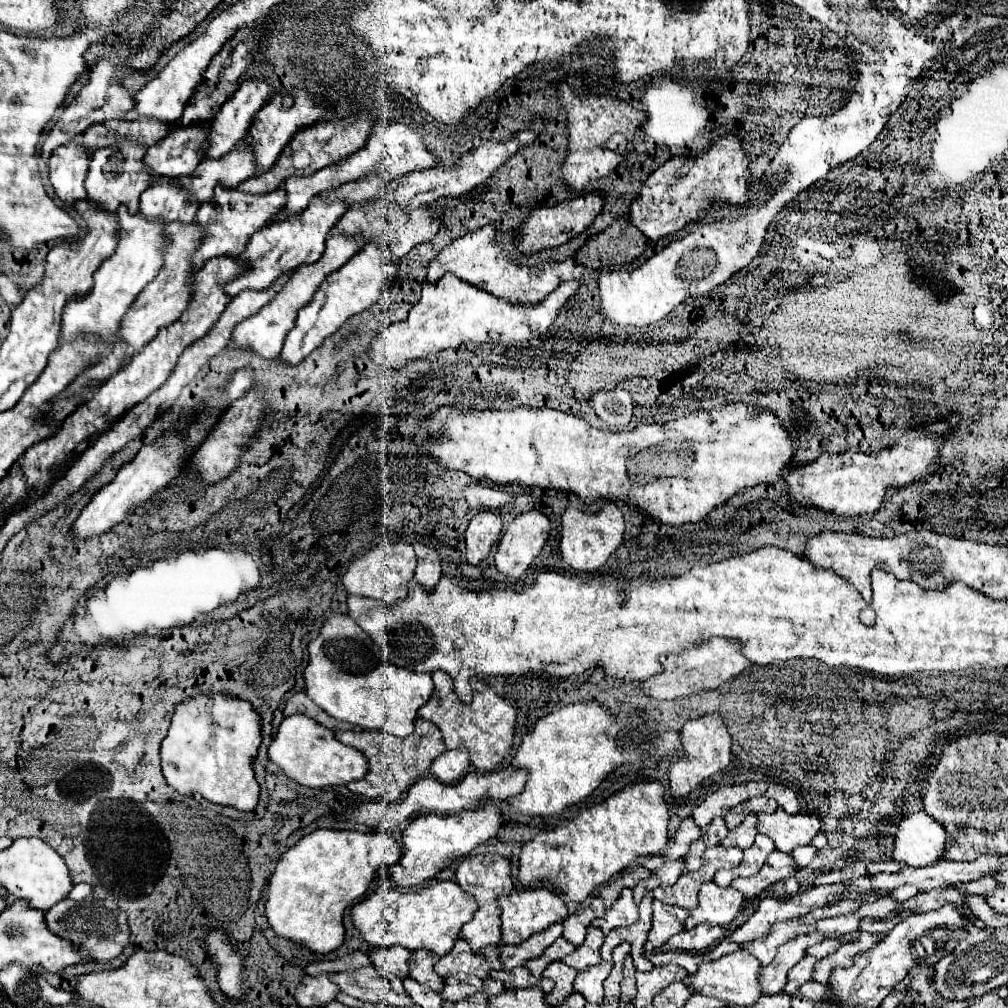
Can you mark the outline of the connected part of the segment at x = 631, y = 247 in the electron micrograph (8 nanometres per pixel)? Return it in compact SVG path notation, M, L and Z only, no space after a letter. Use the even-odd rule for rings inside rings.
M620 217L608 229L590 237L576 253L578 263L584 267L606 267L626 265L640 257L646 249L648 239L636 229L628 217Z

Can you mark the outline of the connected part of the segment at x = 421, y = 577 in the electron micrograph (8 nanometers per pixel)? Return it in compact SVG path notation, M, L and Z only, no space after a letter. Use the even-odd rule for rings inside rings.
M416 543L414 545L416 549L416 571L414 571L414 579L424 585L426 589L432 589L438 579L440 579L440 557L438 557L438 551L424 545L424 543Z

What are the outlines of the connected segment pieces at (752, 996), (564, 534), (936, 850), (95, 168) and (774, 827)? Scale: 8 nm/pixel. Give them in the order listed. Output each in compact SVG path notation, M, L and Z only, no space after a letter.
M736 951L736 953L720 957L718 961L710 961L710 963L700 965L698 973L692 975L692 985L694 985L696 993L722 999L730 1007L736 1007L736 1005L752 1007L762 997L760 971L762 971L762 963L756 957L752 957L746 951Z
M606 503L598 513L584 513L580 509L566 509L562 515L560 553L574 571L596 571L622 545L624 517L614 503Z
M912 813L898 825L894 859L910 867L930 867L942 861L946 849L946 829L928 813Z
M132 143L126 145L126 151L124 151L124 145L122 149L116 149L116 145L96 149L90 157L90 171L84 183L88 197L108 211L116 211L120 203L126 203L130 213L138 213L140 195L150 185L150 173L146 173L146 165L142 165L144 155L146 155L146 149Z
M782 807L774 813L758 813L758 831L768 835L778 851L792 853L800 845L812 843L820 832L820 819L810 813L788 815Z

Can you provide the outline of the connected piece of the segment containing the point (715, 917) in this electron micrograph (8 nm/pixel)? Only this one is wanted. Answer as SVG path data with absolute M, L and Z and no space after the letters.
M714 881L704 883L698 895L698 907L690 911L686 929L692 929L700 923L726 927L741 911L743 895L732 887L718 887Z

